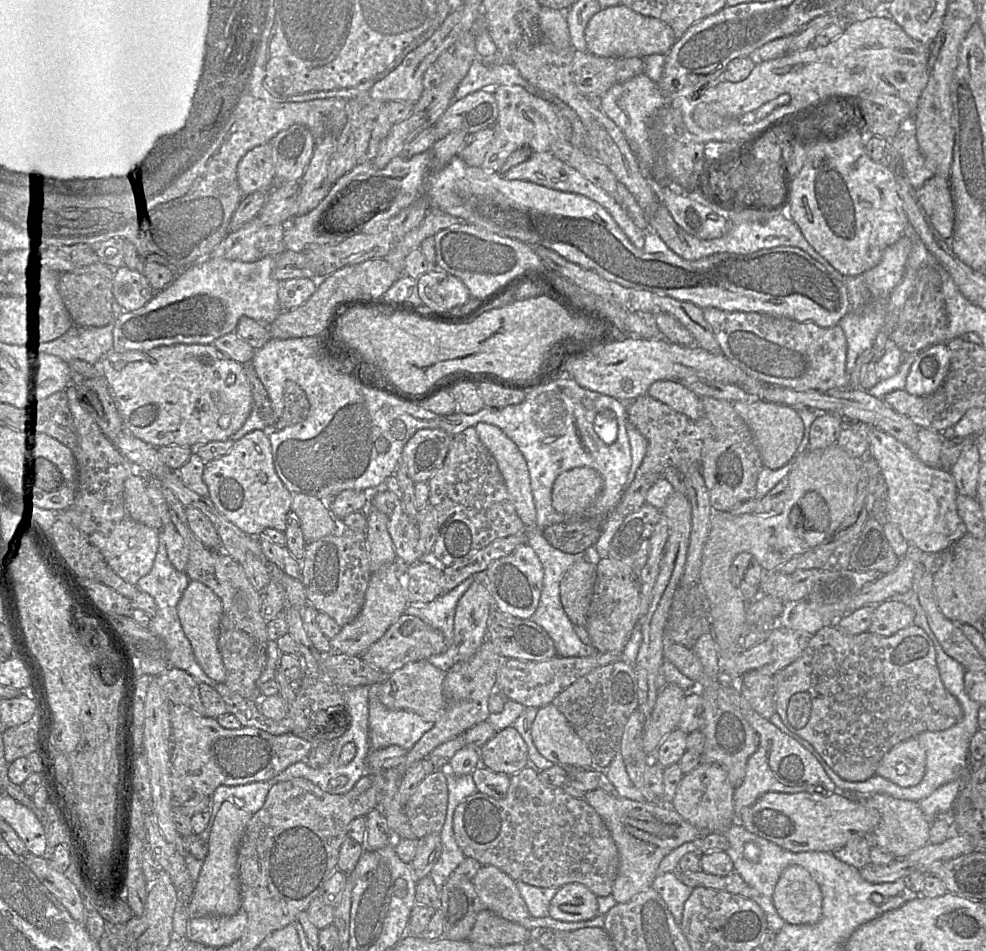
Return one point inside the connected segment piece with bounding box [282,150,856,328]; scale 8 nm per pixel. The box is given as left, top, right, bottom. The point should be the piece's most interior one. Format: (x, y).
(785, 281)

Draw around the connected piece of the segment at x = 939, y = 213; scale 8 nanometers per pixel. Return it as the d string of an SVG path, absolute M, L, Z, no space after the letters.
M931 177L916 190L916 197L940 238L950 242L955 229L955 207L949 179Z

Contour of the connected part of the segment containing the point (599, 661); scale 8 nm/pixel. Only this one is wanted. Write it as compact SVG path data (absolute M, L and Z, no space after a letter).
M601 653L585 657L556 656L546 661L526 661L515 658L500 657L500 666L497 672L496 689L505 695L507 700L516 701L525 707L541 708L552 703L553 699L568 686L591 671L621 659L621 654Z

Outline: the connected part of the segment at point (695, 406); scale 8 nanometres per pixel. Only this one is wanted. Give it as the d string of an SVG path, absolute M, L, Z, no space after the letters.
M656 381L649 387L647 394L693 421L703 415L701 397L679 382Z

